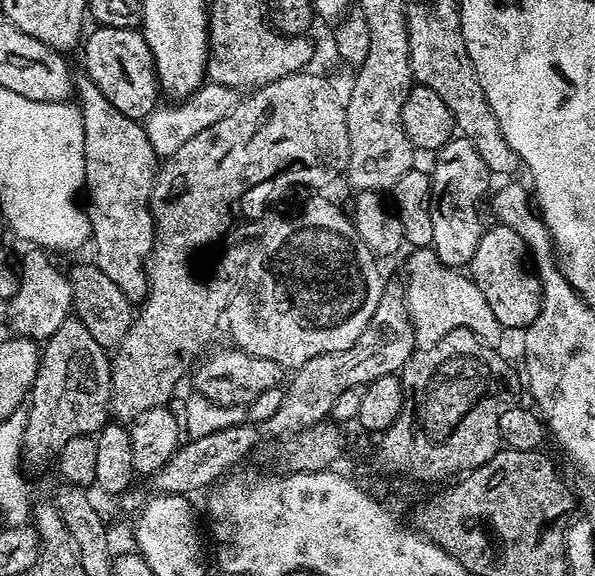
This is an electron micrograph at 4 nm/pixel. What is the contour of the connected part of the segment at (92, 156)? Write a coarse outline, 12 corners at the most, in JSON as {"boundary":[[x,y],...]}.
{"boundary":[[82,73],[93,262],[146,298],[160,156]]}

